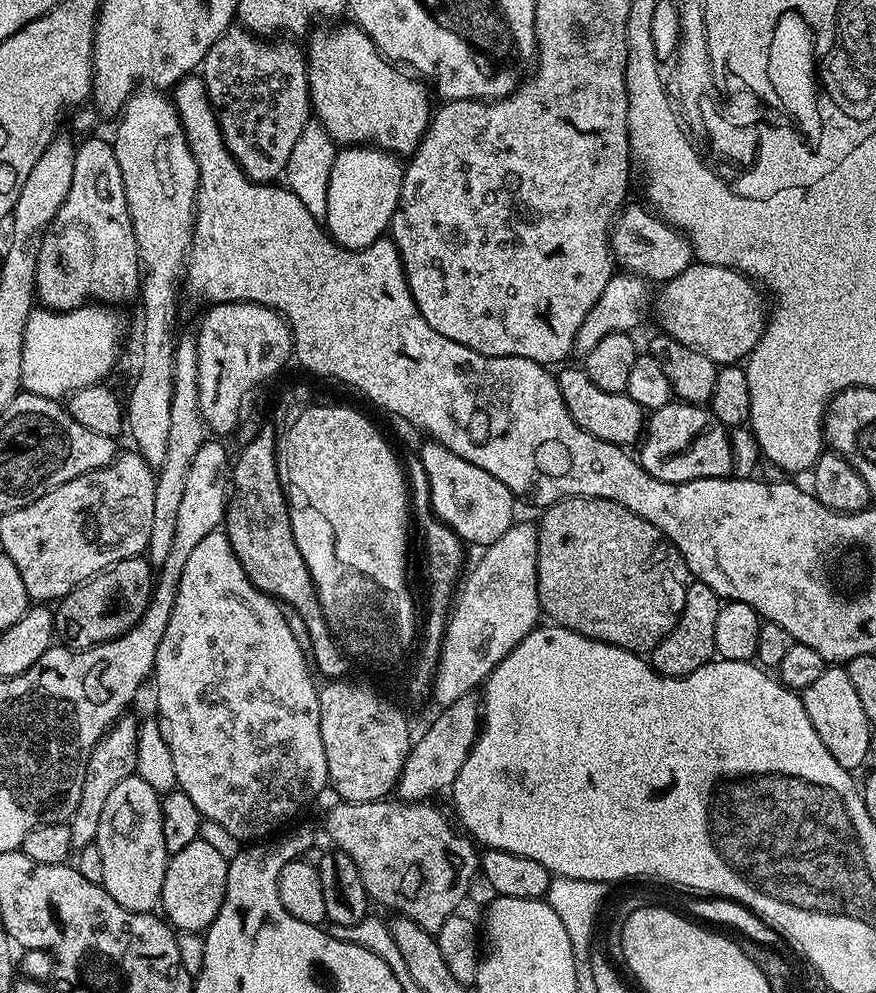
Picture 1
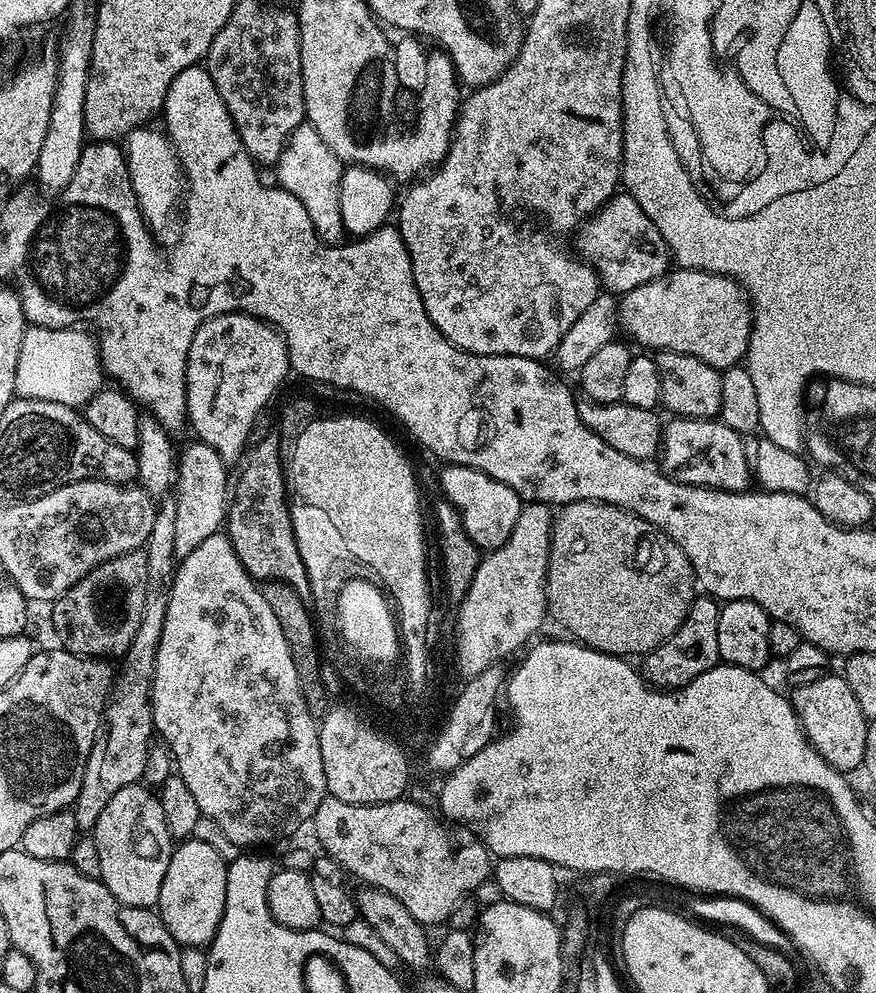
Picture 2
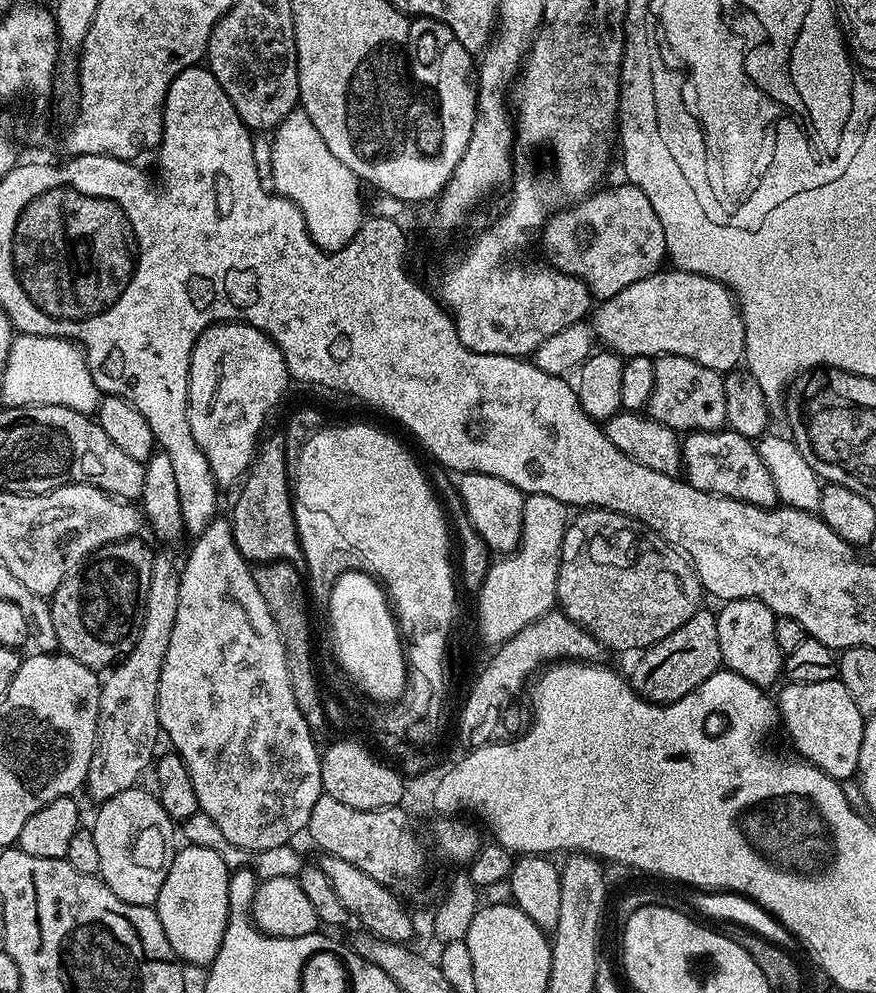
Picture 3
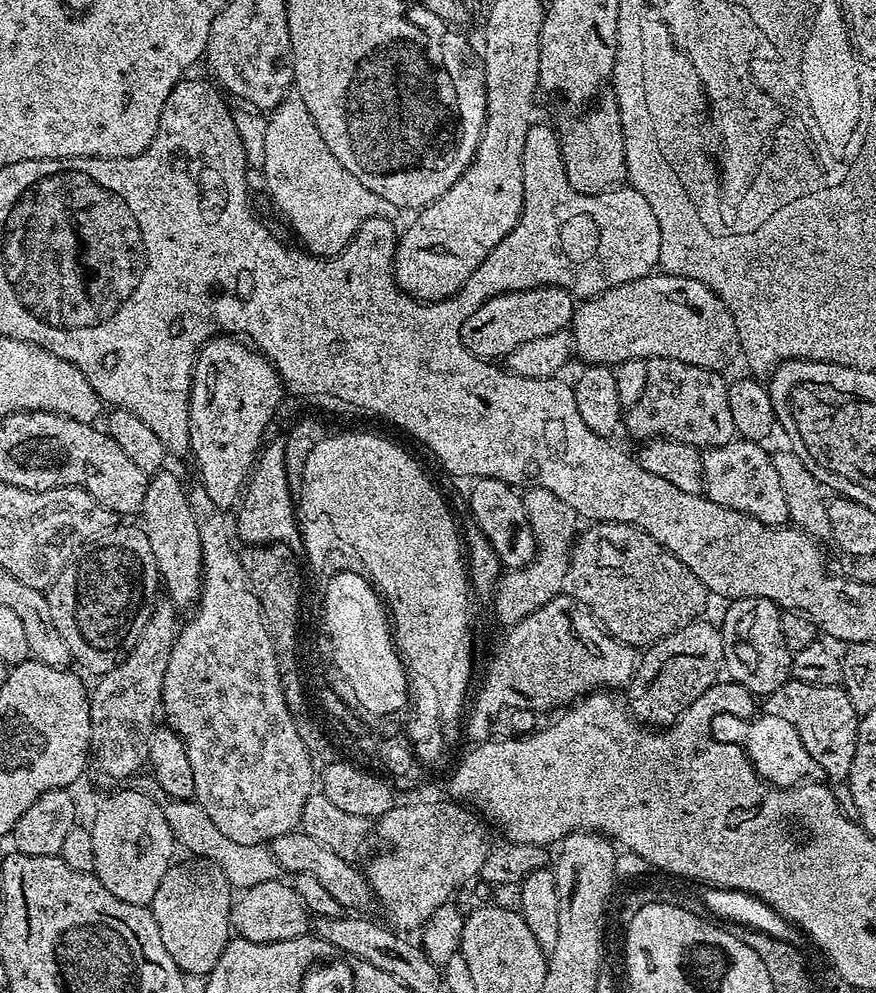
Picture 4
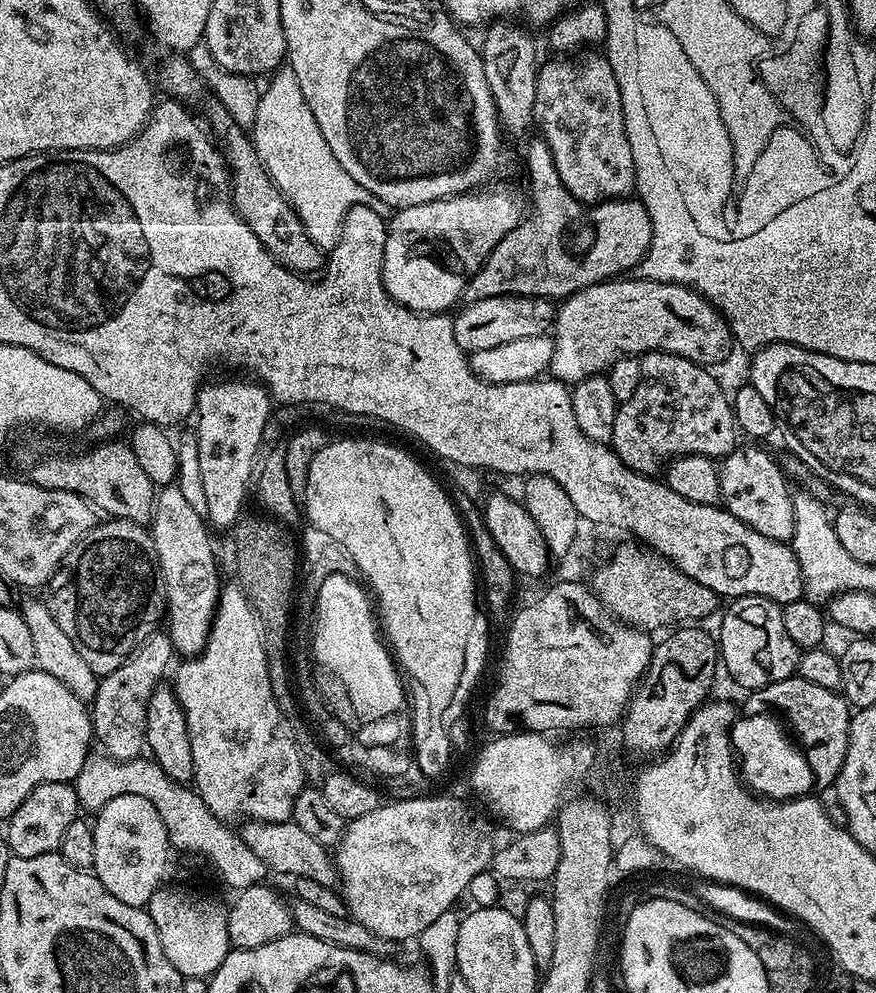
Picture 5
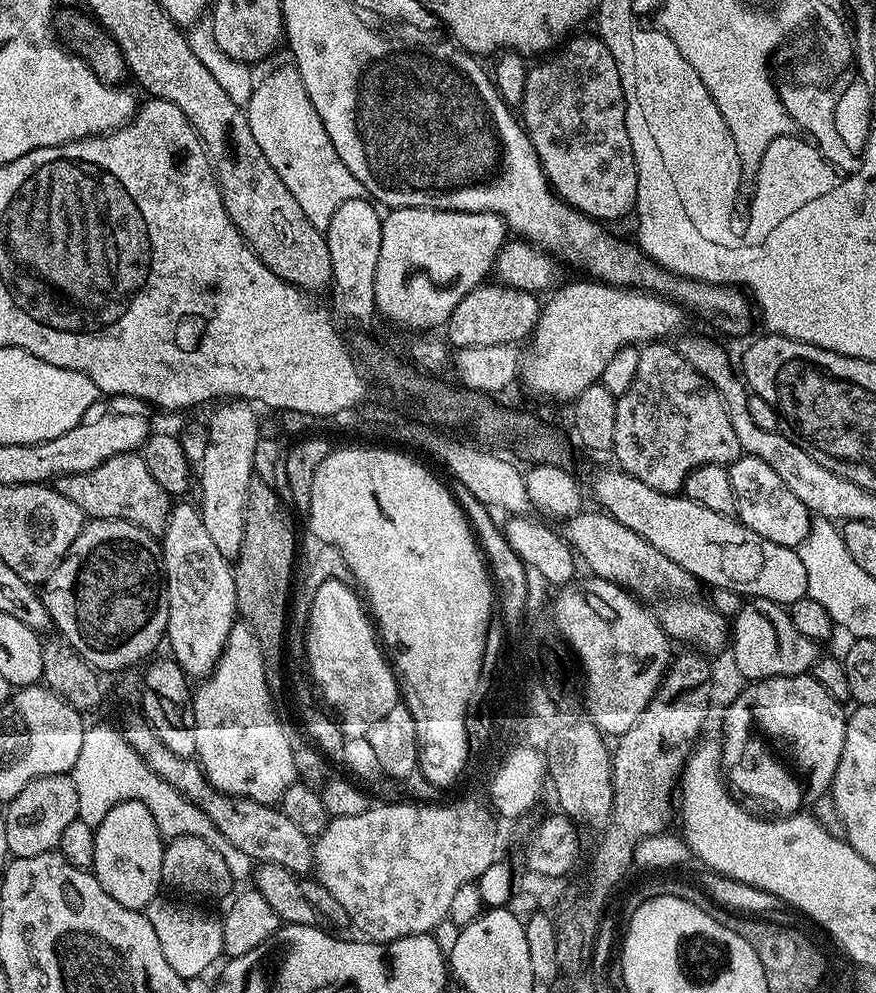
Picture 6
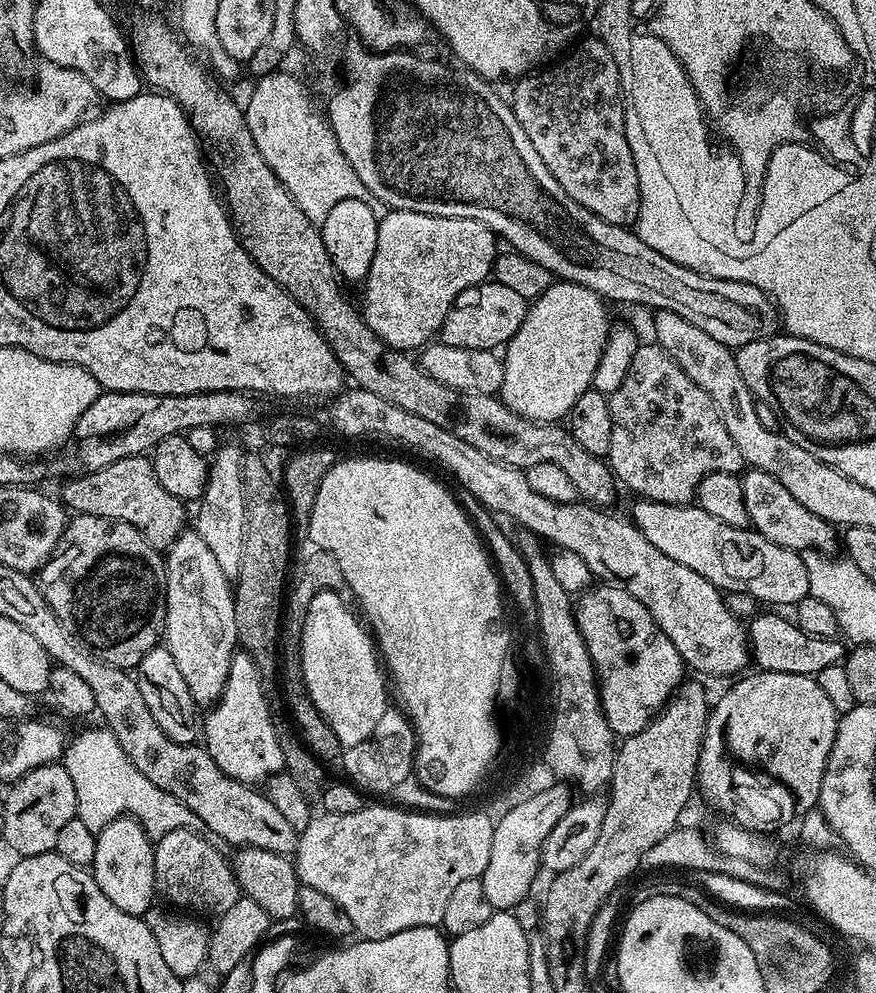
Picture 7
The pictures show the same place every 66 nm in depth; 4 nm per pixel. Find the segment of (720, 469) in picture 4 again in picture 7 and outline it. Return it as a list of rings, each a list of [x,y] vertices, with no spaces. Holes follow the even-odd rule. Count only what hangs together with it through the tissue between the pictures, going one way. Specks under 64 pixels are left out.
[[[748,468],[740,476],[742,486],[742,502],[746,502],[746,514],[748,515],[749,525],[757,532],[762,534],[774,546],[789,548],[792,552],[803,553],[805,550],[815,550],[825,554],[835,553],[838,548],[838,532],[831,524],[827,524],[818,514],[810,514],[774,474],[766,474],[766,470]]]

